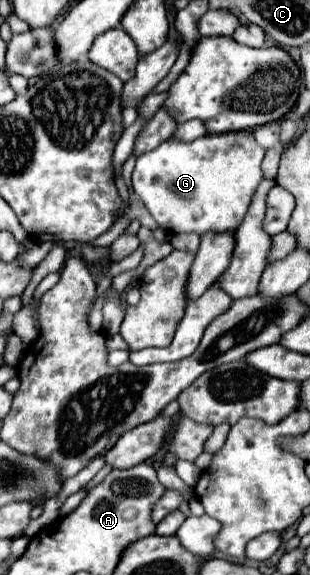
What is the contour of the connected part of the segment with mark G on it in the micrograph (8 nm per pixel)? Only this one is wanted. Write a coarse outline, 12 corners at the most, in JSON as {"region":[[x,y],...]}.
{"region":[[247,131],[171,137],[133,189],[169,233],[235,231],[263,179]]}

